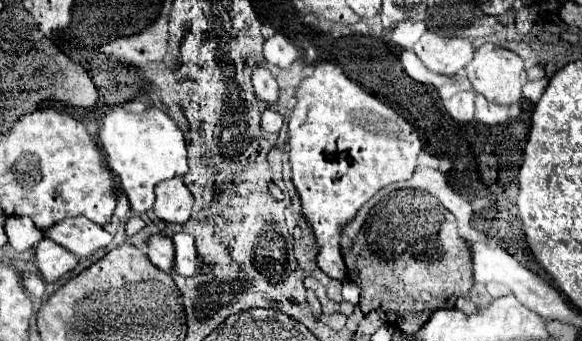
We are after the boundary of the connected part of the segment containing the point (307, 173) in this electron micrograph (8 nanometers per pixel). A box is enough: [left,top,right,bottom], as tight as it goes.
[289,63,423,279]

